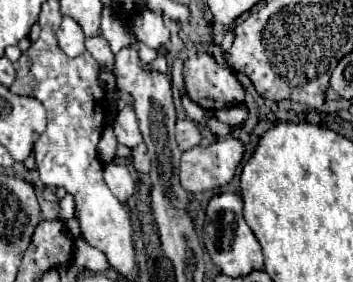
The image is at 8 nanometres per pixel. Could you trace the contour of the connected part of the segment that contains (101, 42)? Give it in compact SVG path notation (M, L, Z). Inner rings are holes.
M96 35L96 37L92 37L92 39L86 39L86 49L90 51L90 55L92 55L100 65L112 61L112 53L110 53L108 41L106 41L102 35Z

